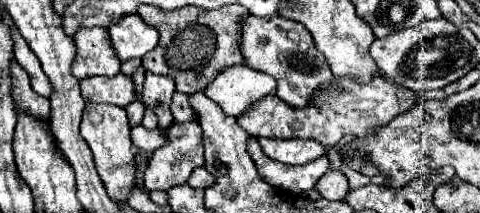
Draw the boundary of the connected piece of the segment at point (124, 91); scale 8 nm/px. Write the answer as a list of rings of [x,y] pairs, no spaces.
[[[117,74],[113,78],[85,78],[81,80],[81,92],[85,100],[101,100],[117,106],[127,106],[135,102],[135,84],[127,74]]]

